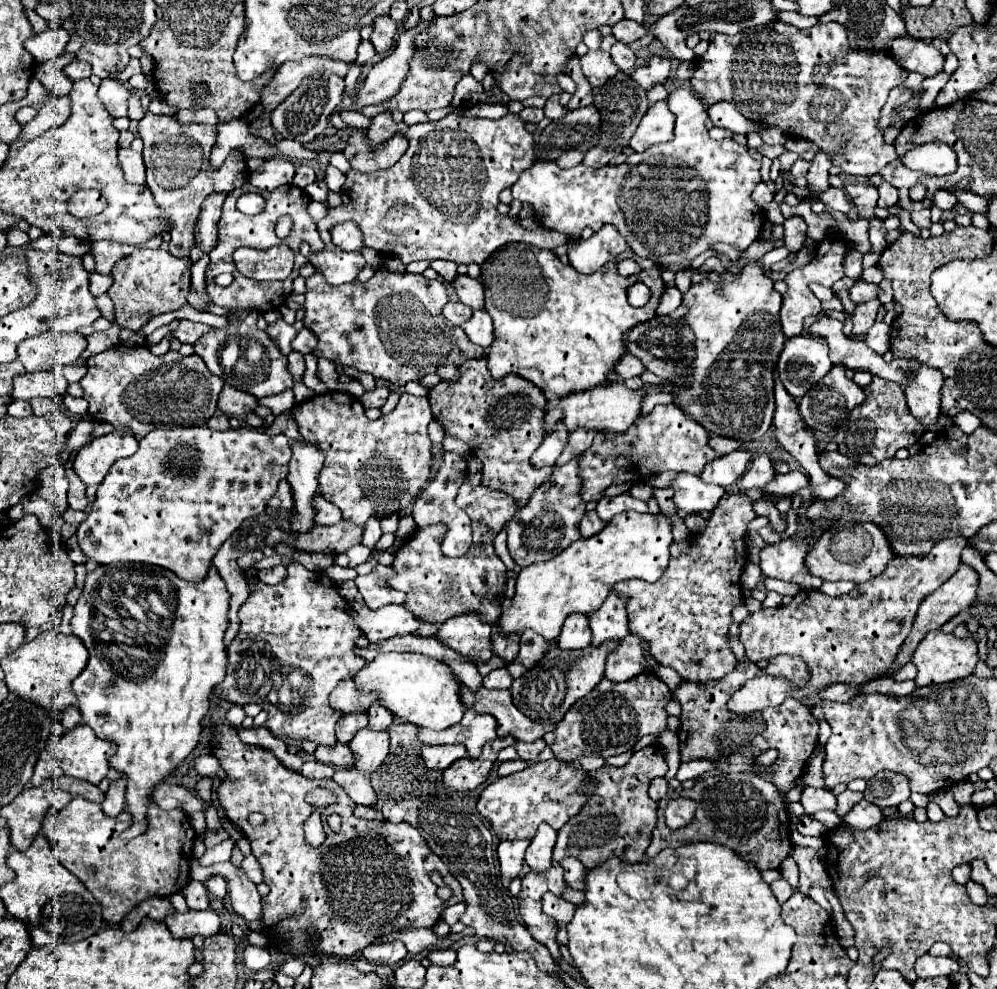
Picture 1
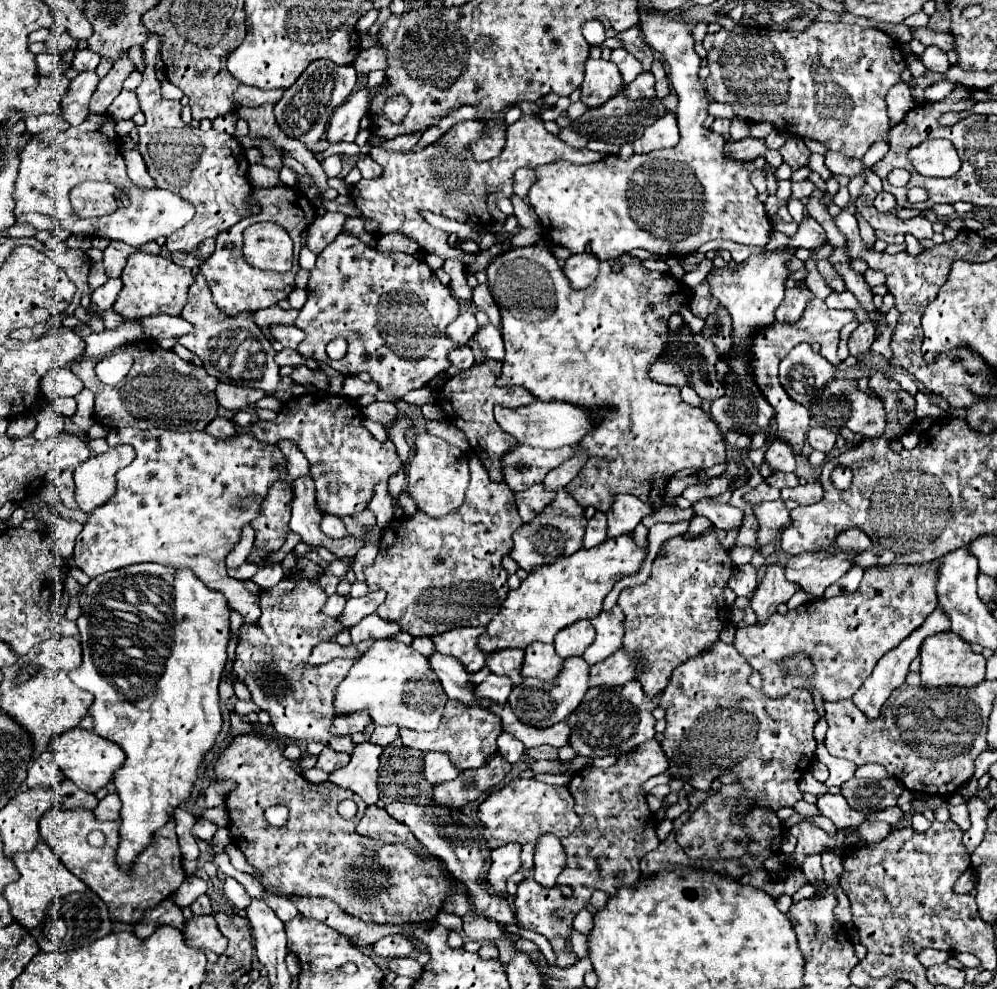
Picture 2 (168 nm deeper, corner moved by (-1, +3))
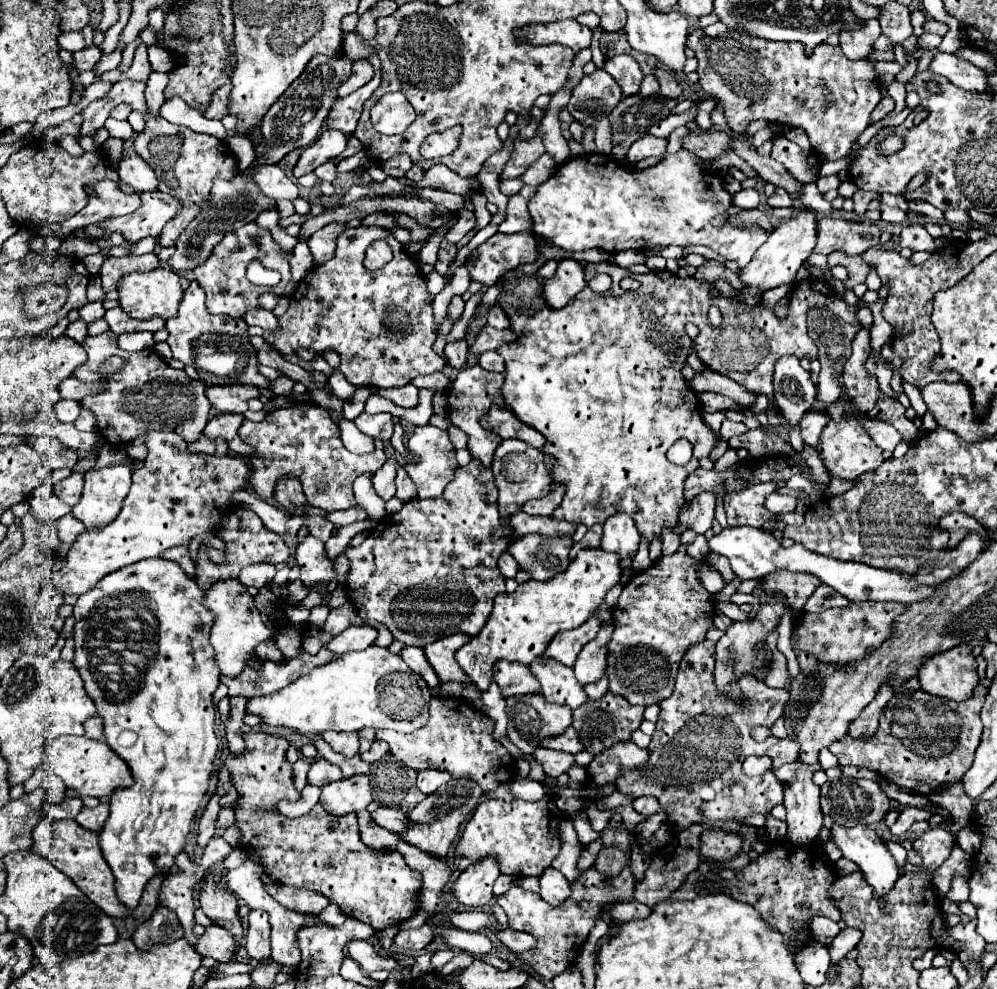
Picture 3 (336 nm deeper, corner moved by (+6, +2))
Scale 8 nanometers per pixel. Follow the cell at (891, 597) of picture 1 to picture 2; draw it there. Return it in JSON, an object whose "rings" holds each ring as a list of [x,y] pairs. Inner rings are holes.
{"rings":[[[927,562],[921,566],[887,566],[887,568],[867,568],[861,580],[861,586],[853,594],[841,594],[837,598],[821,598],[817,602],[807,602],[797,610],[789,610],[787,616],[773,614],[765,624],[753,624],[737,630],[735,648],[747,658],[747,662],[761,674],[763,690],[771,698],[779,698],[793,688],[819,692],[823,700],[835,702],[841,698],[851,698],[865,682],[865,678],[873,672],[875,664],[883,654],[899,646],[909,632],[919,628],[925,618],[937,607],[937,598],[933,598],[933,566],[937,562]],[[793,654],[807,654],[815,666],[813,676],[791,676],[785,672],[783,660]]]}

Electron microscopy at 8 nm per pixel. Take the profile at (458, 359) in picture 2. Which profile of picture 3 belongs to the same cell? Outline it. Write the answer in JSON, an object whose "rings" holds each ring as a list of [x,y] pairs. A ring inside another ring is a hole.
{"rings":[[[484,325],[478,333],[478,337],[474,339],[474,343],[470,345],[470,353],[472,355],[482,355],[486,351],[498,351],[502,345],[510,343],[516,335],[510,331],[510,329],[504,329],[504,331],[498,331],[490,325]]]}

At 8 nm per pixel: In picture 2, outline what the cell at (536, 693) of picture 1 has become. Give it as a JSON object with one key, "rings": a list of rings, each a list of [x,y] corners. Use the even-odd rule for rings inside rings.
{"rings":[[[567,658],[563,664],[563,670],[555,682],[529,682],[525,680],[521,686],[515,686],[509,696],[509,706],[513,714],[527,726],[535,728],[549,728],[561,720],[567,720],[569,714],[579,706],[587,692],[587,680],[589,680],[589,666],[583,662],[583,658]]]}

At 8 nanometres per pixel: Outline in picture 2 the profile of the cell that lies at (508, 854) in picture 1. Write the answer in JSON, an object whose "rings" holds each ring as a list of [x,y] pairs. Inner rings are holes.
{"rings":[[[505,844],[501,848],[491,850],[491,868],[485,874],[485,882],[493,888],[495,894],[505,894],[505,882],[511,874],[521,868],[521,846]]]}

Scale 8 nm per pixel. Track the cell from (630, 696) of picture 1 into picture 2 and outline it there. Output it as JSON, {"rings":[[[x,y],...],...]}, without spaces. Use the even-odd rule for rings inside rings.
{"rings":[[[631,680],[623,686],[601,686],[587,690],[579,708],[567,718],[571,728],[571,748],[579,756],[599,758],[599,756],[619,756],[641,742],[655,736],[653,710],[659,706],[657,698],[645,698],[641,694],[641,684]]]}

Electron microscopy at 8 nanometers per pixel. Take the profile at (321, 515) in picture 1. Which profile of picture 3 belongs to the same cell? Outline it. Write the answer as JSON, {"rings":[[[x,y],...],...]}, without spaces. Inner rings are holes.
{"rings":[[[369,517],[364,521],[352,523],[352,525],[346,525],[346,527],[340,527],[340,529],[336,529],[336,533],[326,541],[326,549],[328,549],[328,557],[330,559],[334,559],[336,555],[340,555],[344,549],[346,549],[346,545],[350,543],[350,539],[356,535],[356,533],[363,532],[366,529],[374,529],[378,521],[374,521],[374,519],[370,519]]]}

